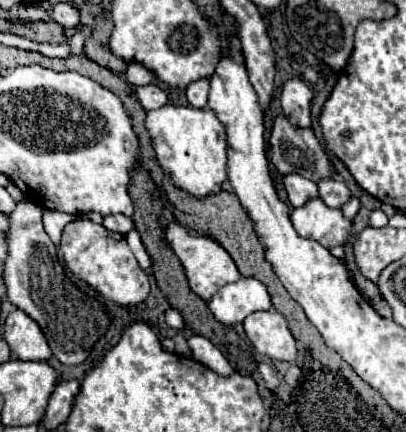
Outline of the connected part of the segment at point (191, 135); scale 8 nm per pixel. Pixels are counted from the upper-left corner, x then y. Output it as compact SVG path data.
M163 106L159 110L149 110L145 118L145 128L151 136L157 160L169 176L169 180L193 194L195 198L205 198L227 180L227 136L225 126L217 120L211 110L197 110L191 106Z

